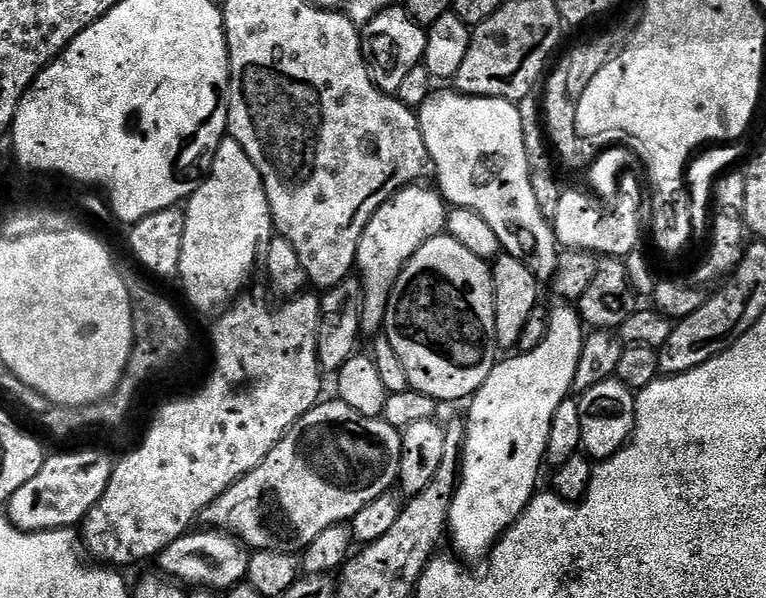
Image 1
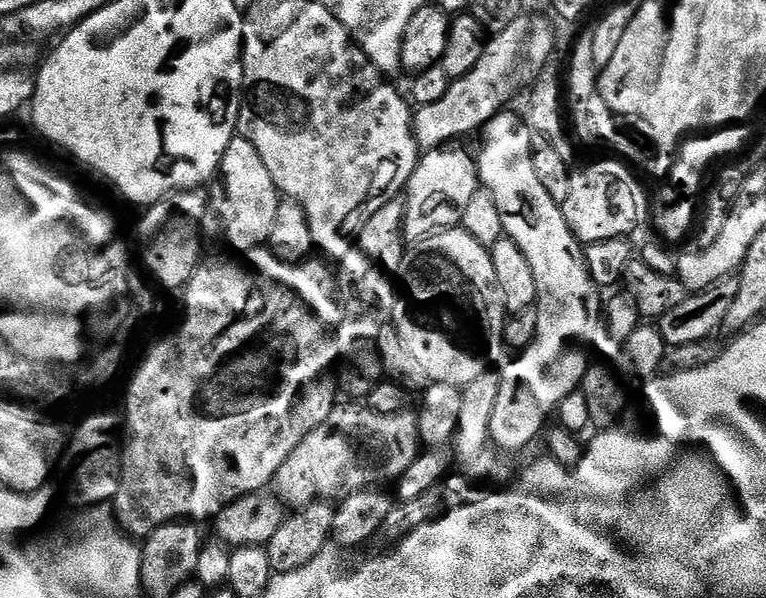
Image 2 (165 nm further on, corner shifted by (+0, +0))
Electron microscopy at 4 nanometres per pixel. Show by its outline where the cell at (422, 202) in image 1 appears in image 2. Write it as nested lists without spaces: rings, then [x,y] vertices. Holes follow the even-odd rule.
[[[456,146],[429,148],[416,163],[414,174],[408,179],[404,205],[403,235],[415,242],[431,236],[442,228],[455,228],[463,225],[466,206],[470,198],[481,191],[480,169],[475,155],[463,152]]]

